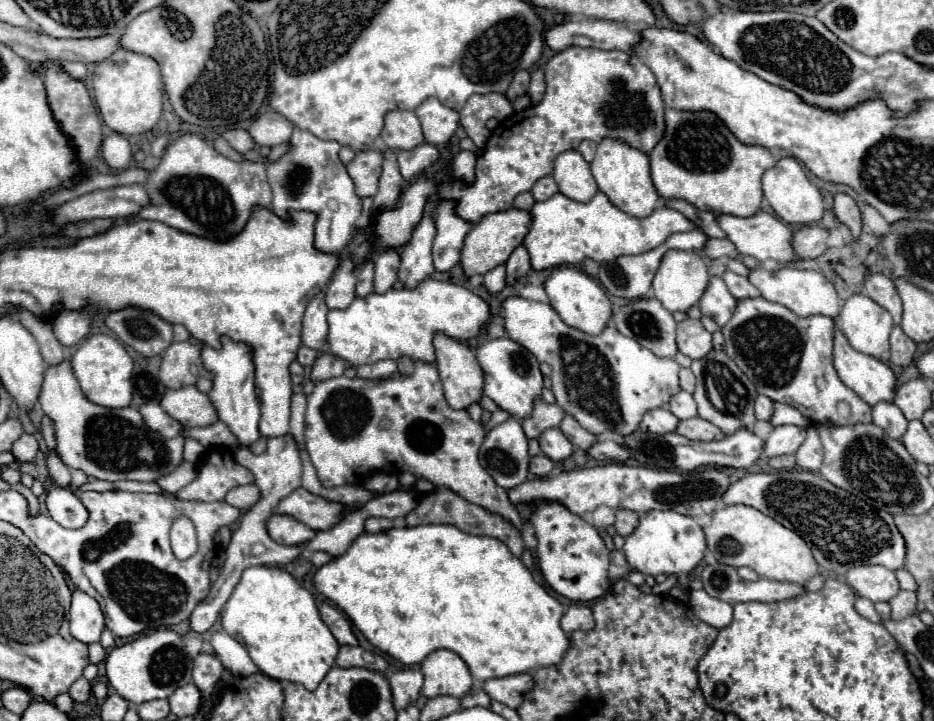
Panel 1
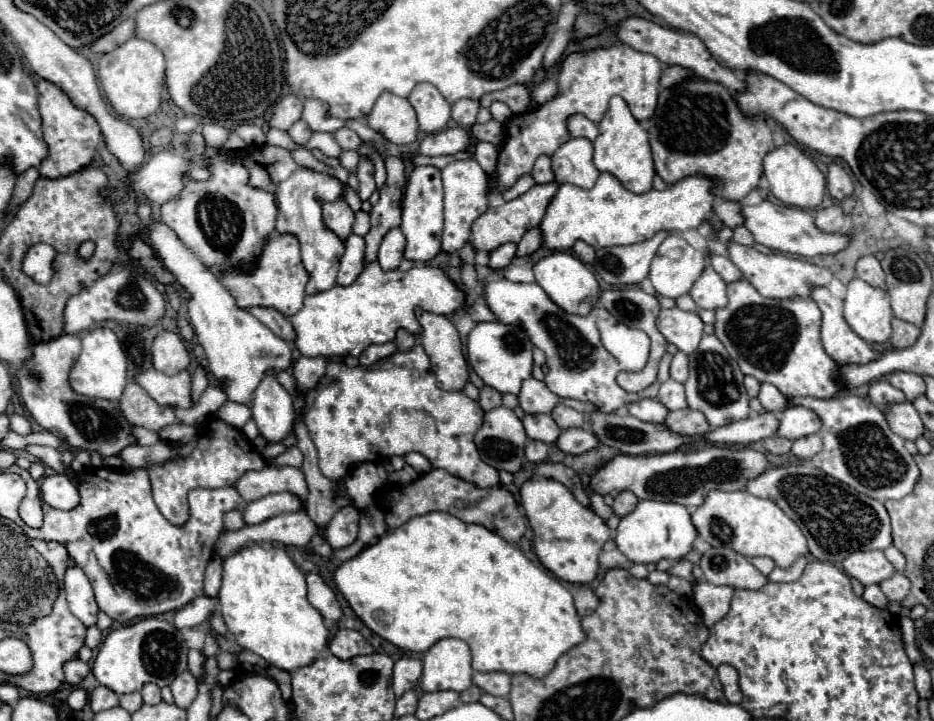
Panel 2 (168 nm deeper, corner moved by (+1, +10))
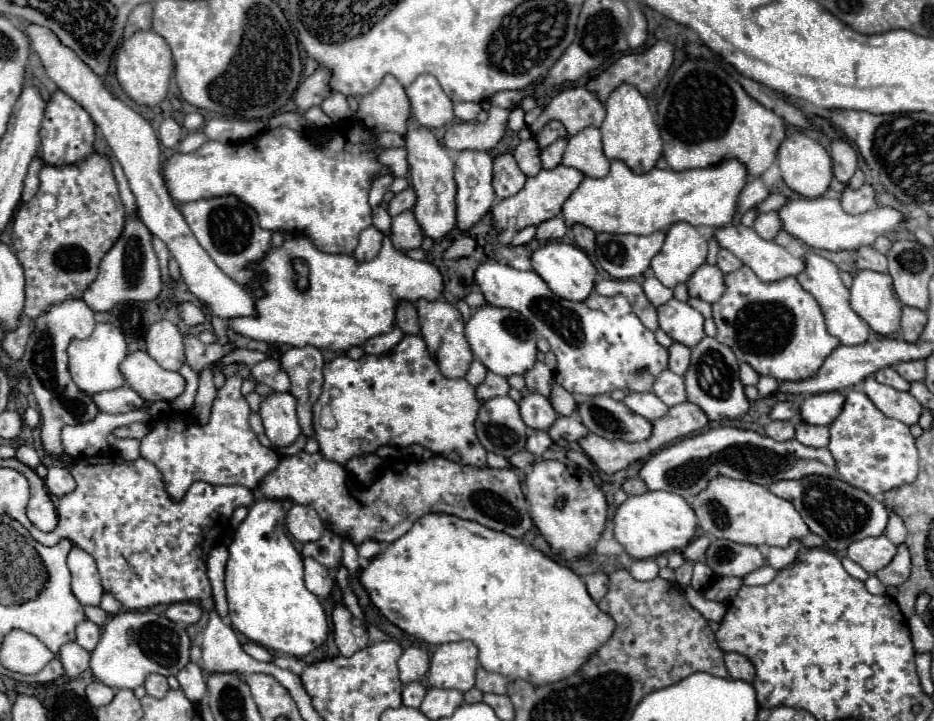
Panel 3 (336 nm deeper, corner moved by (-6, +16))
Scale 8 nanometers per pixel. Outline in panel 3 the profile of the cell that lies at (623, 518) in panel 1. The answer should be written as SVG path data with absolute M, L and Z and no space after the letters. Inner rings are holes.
M636 476L636 478L628 478L628 480L622 484L622 490L624 490L628 496L632 496L632 494L642 494L642 492L646 492L648 488L646 488L644 480Z

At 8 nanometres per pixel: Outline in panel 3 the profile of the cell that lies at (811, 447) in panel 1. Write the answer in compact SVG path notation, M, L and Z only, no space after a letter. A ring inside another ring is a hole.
M798 420L794 424L794 428L796 428L796 440L802 442L802 444L806 444L806 446L824 448L830 442L828 426L814 426L814 424L808 424L804 420Z

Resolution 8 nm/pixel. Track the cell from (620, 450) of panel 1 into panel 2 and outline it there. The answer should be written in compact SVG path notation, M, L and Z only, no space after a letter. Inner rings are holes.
M563 430L557 438L557 446L567 454L585 454L589 450L595 450L599 444L597 436L591 430Z

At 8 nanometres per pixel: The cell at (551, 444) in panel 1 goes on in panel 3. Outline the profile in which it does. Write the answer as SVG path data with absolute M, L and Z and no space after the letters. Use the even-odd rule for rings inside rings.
M522 392L518 408L524 424L534 430L548 430L550 424L554 424L554 420L558 418L550 400L538 392Z

